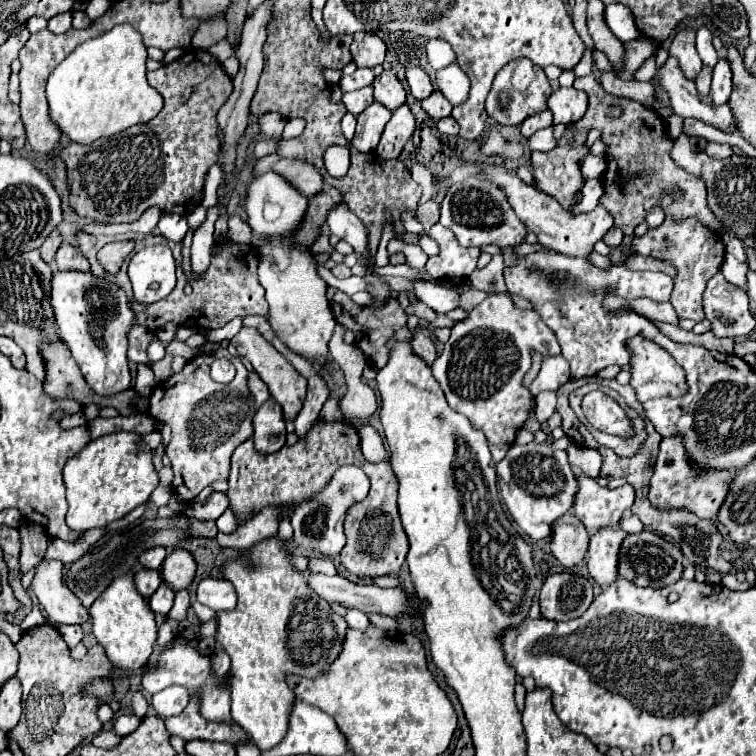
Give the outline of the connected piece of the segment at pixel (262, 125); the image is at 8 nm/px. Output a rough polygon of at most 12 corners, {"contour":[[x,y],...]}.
{"contour":[[271,112],[257,116],[259,130],[281,138],[287,120]]}

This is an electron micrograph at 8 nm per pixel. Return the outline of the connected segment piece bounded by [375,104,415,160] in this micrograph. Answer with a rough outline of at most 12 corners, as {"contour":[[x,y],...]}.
{"contour":[[403,104],[387,122],[375,152],[397,158],[415,132],[415,116]]}

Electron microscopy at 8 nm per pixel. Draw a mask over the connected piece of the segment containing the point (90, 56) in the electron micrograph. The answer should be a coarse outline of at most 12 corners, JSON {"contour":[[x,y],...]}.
{"contour":[[131,26],[83,42],[51,72],[51,120],[91,144],[151,120]]}

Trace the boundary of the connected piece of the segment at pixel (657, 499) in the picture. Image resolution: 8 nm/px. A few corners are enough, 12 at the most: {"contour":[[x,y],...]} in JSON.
{"contour":[[681,436],[661,440],[651,504],[713,520],[739,470],[695,466]]}

